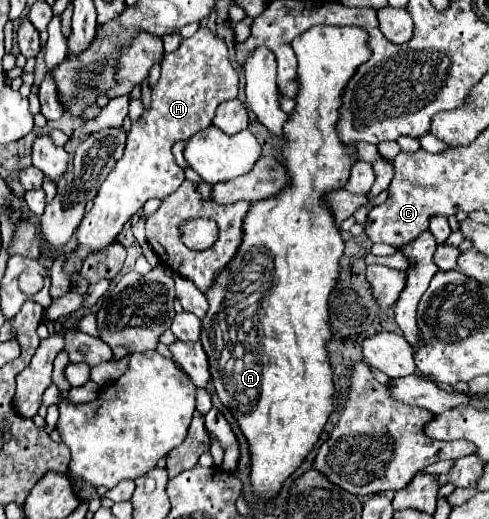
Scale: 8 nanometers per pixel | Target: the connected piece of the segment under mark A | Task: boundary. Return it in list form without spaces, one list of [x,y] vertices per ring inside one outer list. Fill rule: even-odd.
[[[316,25],[312,29],[308,29],[306,33],[302,33],[300,37],[296,37],[292,41],[292,49],[296,53],[296,59],[298,59],[298,91],[296,91],[296,107],[294,111],[288,115],[288,121],[284,123],[282,127],[282,133],[286,135],[284,137],[284,145],[282,145],[282,165],[286,167],[286,173],[288,173],[288,185],[274,197],[268,197],[268,199],[262,199],[262,201],[256,201],[256,203],[250,203],[250,211],[246,213],[244,221],[242,221],[242,243],[236,251],[236,255],[230,259],[230,263],[226,265],[224,271],[218,273],[218,277],[214,277],[214,285],[204,293],[206,299],[208,299],[208,311],[206,315],[200,319],[202,323],[202,331],[200,331],[200,343],[208,355],[208,363],[210,363],[210,375],[212,375],[212,383],[214,383],[214,389],[216,389],[216,395],[218,399],[222,401],[222,405],[226,405],[232,415],[236,417],[238,421],[238,427],[242,431],[242,435],[246,437],[248,441],[248,449],[250,449],[250,485],[252,485],[252,493],[256,497],[260,497],[264,503],[268,503],[270,499],[274,499],[284,481],[302,465],[302,461],[308,457],[308,453],[312,451],[312,447],[318,443],[322,431],[324,431],[324,425],[330,417],[330,413],[334,411],[334,379],[332,379],[332,365],[330,365],[330,359],[328,359],[328,341],[332,337],[332,327],[330,327],[330,313],[328,313],[328,299],[340,279],[340,257],[344,253],[344,241],[342,241],[342,233],[340,233],[340,227],[336,225],[334,221],[334,215],[330,211],[330,205],[326,203],[326,195],[330,191],[340,191],[344,189],[344,185],[348,183],[350,179],[350,169],[352,165],[358,161],[358,155],[354,155],[356,147],[354,145],[346,145],[340,141],[338,133],[336,133],[336,123],[340,119],[340,99],[342,99],[342,93],[348,85],[348,79],[356,73],[356,69],[370,59],[370,47],[368,47],[368,33],[362,29],[362,27],[334,27],[334,25]]]

